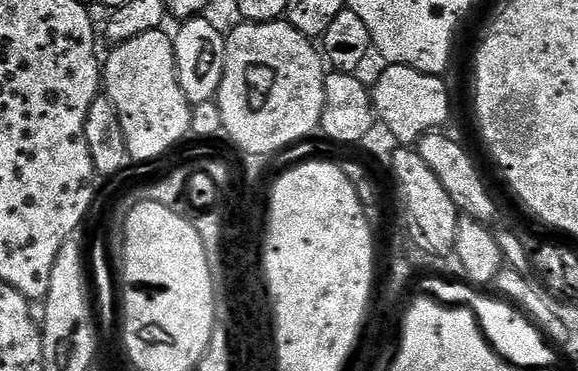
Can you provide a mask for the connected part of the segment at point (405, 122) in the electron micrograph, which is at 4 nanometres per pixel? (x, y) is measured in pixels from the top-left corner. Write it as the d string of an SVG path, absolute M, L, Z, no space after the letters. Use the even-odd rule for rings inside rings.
M386 65L382 78L372 85L374 110L379 122L390 128L392 136L402 147L414 147L426 133L443 128L450 117L450 93L441 76L416 71L403 65Z

